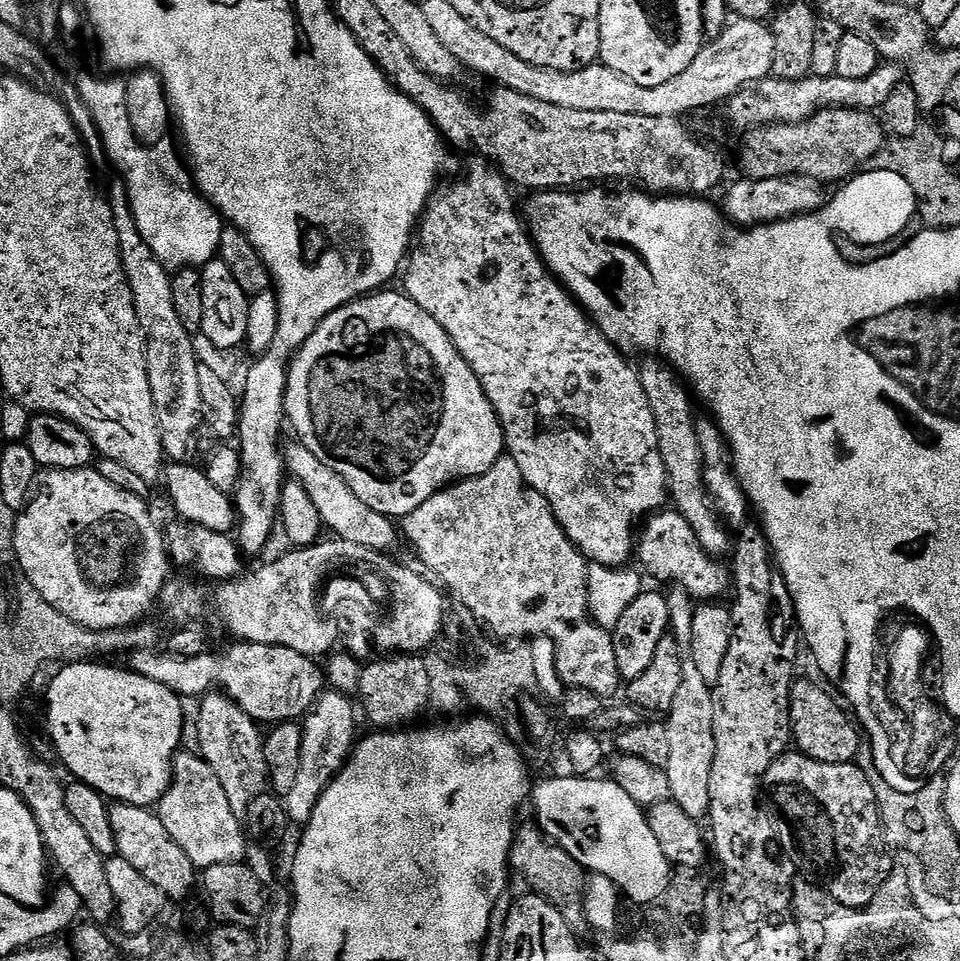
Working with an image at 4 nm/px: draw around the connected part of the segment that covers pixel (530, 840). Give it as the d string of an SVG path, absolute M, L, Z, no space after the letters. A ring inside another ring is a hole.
M521 827L515 833L512 849L508 852L508 863L511 871L516 872L529 884L531 891L535 895L542 896L550 901L557 910L566 918L566 922L577 934L589 931L588 919L584 913L584 881L586 879L586 869L566 850L562 850L553 844L539 827Z

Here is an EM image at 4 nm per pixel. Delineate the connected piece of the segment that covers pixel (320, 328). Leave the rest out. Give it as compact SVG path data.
M392 290L373 292L334 310L317 326L314 334L310 334L310 338L296 351L288 366L284 415L290 428L292 424L296 431L295 439L305 444L310 454L314 454L314 458L326 462L326 466L330 466L334 474L342 477L346 486L350 486L350 490L354 490L354 494L358 494L358 498L362 498L362 502L366 502L370 510L378 510L378 514L389 518L403 518L418 510L422 502L426 502L433 494L449 487L453 482L486 474L486 470L490 470L490 466L494 466L494 462L498 462L505 455L506 445L504 428L501 427L491 402L486 398L462 354L458 354L454 342L450 342L446 330L442 330L442 326L438 326L438 322L434 322L434 318L426 314L426 310L422 310L422 306L415 304L403 291L388 291Z

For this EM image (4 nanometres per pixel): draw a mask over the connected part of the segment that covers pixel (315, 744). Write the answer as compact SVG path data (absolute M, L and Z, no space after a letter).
M325 690L316 699L307 716L303 717L302 758L298 762L298 778L294 778L294 786L282 797L284 809L293 825L308 825L322 794L332 785L354 751L358 735L356 712L352 709L352 703L343 692Z

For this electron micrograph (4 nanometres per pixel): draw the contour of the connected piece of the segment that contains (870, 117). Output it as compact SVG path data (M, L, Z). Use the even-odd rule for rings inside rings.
M827 108L818 114L814 114L809 120L803 120L797 124L767 124L765 128L753 128L743 133L744 141L740 144L740 168L745 177L749 180L769 180L770 178L778 178L783 176L785 178L795 178L797 176L805 176L811 180L819 182L821 185L829 186L835 180L839 182L847 181L849 178L857 175L865 166L871 165L872 159L880 153L880 149L884 147L886 133L884 127L880 125L879 115L872 112L864 112L860 108Z

